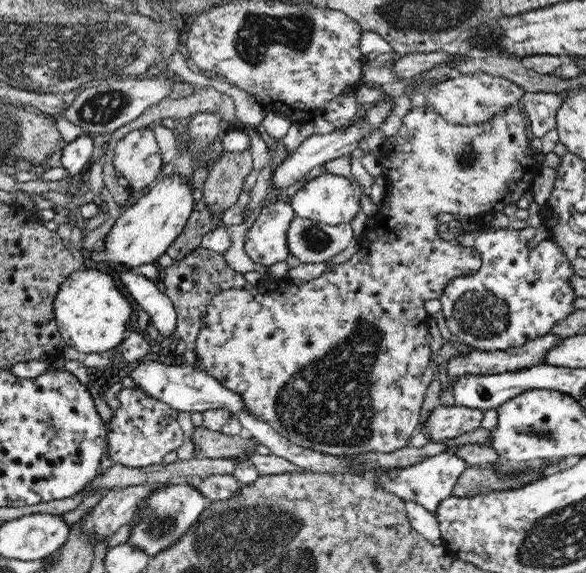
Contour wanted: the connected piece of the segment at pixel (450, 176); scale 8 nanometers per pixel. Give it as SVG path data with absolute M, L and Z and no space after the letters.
M428 105L412 107L404 117L398 132L384 140L380 147L379 165L382 175L389 183L389 193L383 206L380 207L379 215L371 220L368 228L362 235L358 252L342 264L335 265L324 275L308 281L306 284L291 283L280 293L268 293L268 295L256 295L252 297L252 291L242 289L226 289L216 293L210 303L206 305L202 325L194 341L194 352L203 369L214 379L217 379L224 387L237 393L244 406L253 417L267 423L296 445L326 453L330 455L355 456L361 453L390 453L397 449L410 445L414 429L420 423L420 407L424 401L424 393L432 379L430 368L430 340L427 323L430 314L424 308L424 302L428 299L439 299L444 287L456 277L474 276L482 267L482 256L475 248L466 248L458 240L442 240L438 236L438 213L458 215L458 217L482 217L502 213L507 205L518 204L520 199L531 192L532 182L542 171L543 163L537 160L531 142L534 136L529 138L526 127L526 113L518 105L506 107L502 113L496 113L488 121L476 123L476 125L458 125L446 121L440 113Z

